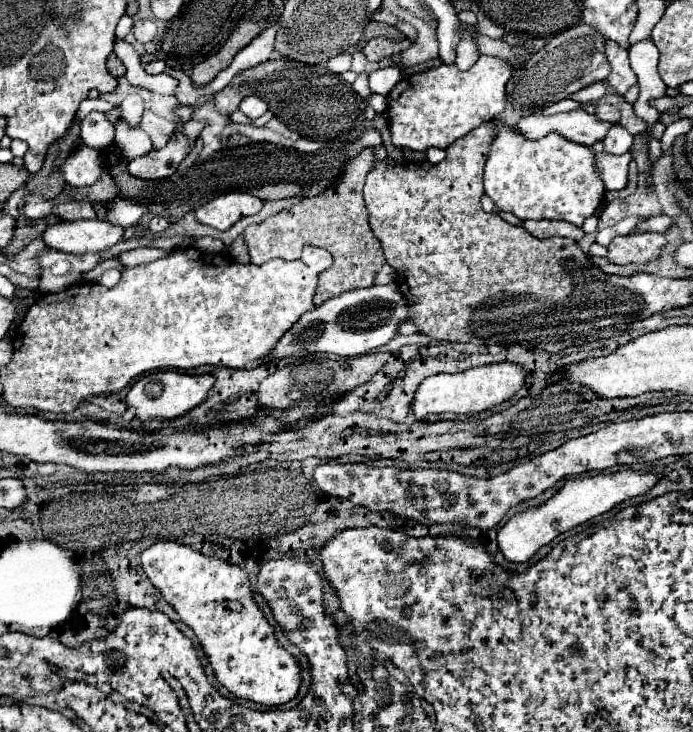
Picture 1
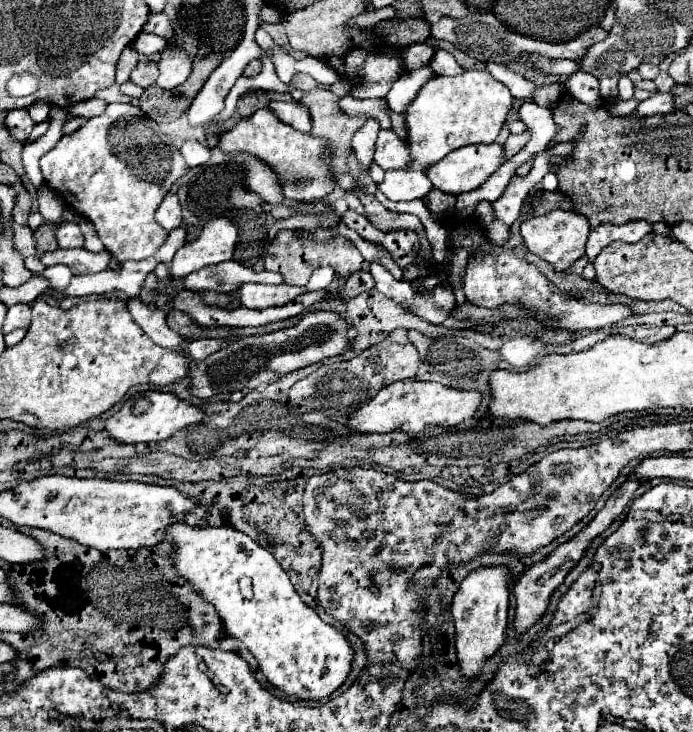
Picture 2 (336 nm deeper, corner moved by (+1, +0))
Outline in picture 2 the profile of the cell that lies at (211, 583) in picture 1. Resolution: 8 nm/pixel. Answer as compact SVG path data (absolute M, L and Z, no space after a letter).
M173 524L167 530L167 538L175 542L173 562L175 568L181 572L183 578L189 578L189 584L207 600L211 602L219 616L223 618L225 630L239 638L251 654L255 654L259 662L259 672L281 692L293 694L301 700L321 700L331 696L335 690L343 686L351 672L353 664L353 646L349 638L337 628L319 618L319 614L307 606L287 576L287 572L279 566L271 552L261 548L255 540L245 536L235 528L193 528L187 524Z

